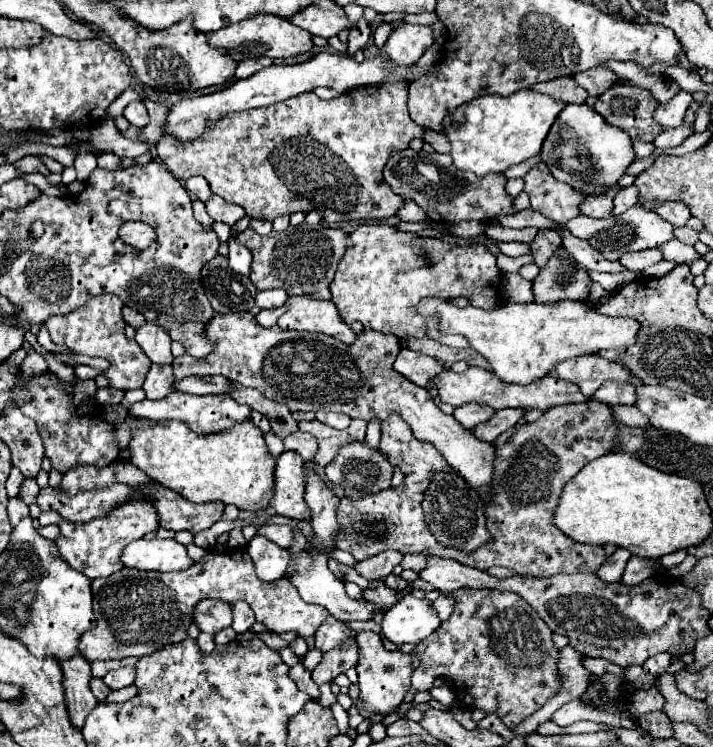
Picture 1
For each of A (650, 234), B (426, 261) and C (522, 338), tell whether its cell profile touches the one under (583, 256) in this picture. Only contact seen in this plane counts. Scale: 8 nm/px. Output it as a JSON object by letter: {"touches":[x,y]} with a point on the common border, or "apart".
{"A":{"touches":[591,245]},"B":"apart","C":"apart"}

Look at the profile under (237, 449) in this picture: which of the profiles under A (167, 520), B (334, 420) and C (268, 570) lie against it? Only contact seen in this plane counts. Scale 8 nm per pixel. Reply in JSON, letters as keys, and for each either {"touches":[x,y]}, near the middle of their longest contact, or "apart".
{"A":{"touches":[184,496]},"B":"apart","C":"apart"}

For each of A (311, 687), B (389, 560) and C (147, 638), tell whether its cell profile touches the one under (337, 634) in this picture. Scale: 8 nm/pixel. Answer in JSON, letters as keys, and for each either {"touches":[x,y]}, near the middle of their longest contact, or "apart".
{"A":"apart","B":"apart","C":{"touches":[321,624]}}

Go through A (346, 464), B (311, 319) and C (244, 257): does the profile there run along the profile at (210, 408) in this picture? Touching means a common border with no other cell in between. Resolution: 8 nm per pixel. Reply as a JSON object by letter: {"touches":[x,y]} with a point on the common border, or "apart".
{"A":"apart","B":"apart","C":"apart"}

